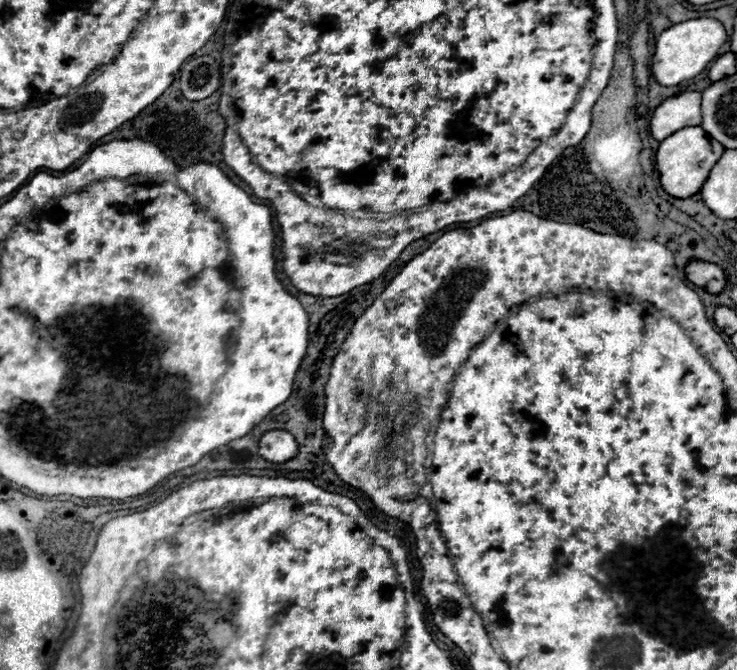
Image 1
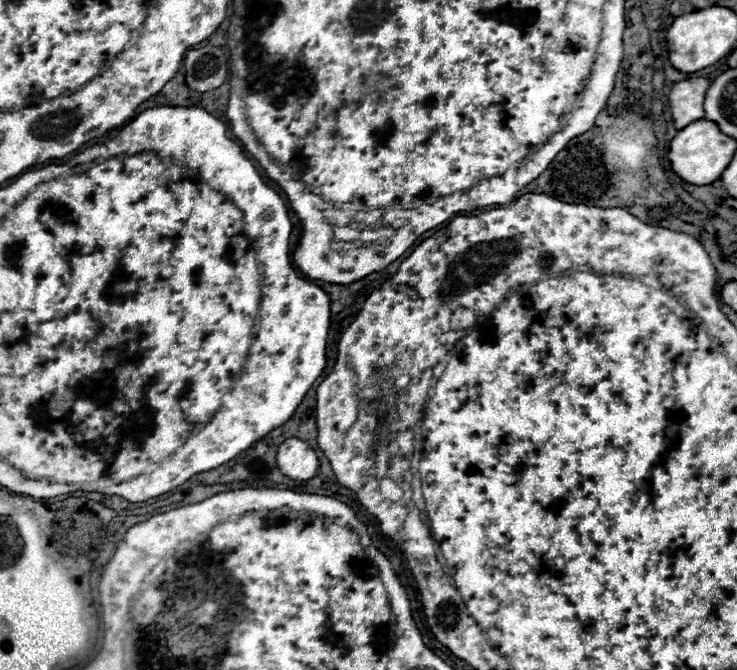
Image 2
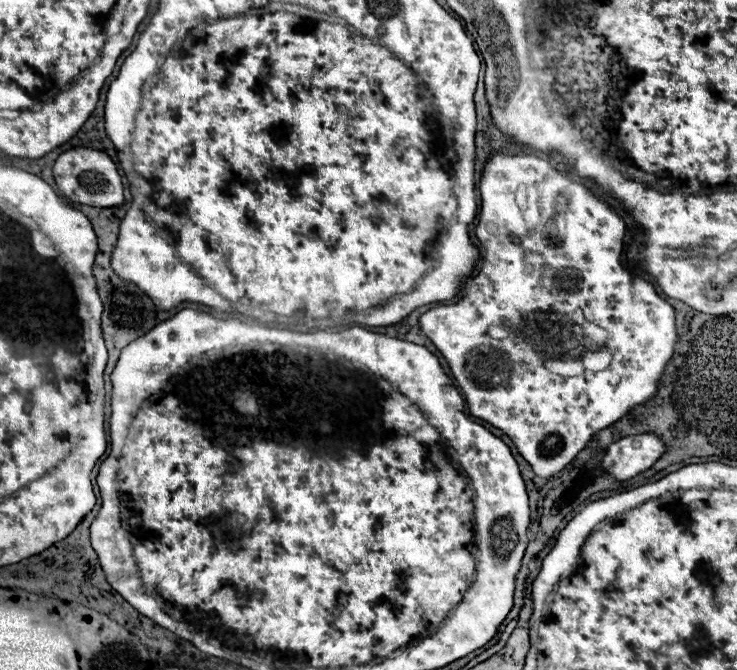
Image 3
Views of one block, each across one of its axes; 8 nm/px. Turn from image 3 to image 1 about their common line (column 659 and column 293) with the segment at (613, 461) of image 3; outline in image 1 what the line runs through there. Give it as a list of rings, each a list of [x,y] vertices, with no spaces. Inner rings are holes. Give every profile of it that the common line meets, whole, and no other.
[[[270,430],[266,432],[258,442],[258,454],[276,464],[284,464],[298,454],[298,442],[296,438],[286,430]]]

